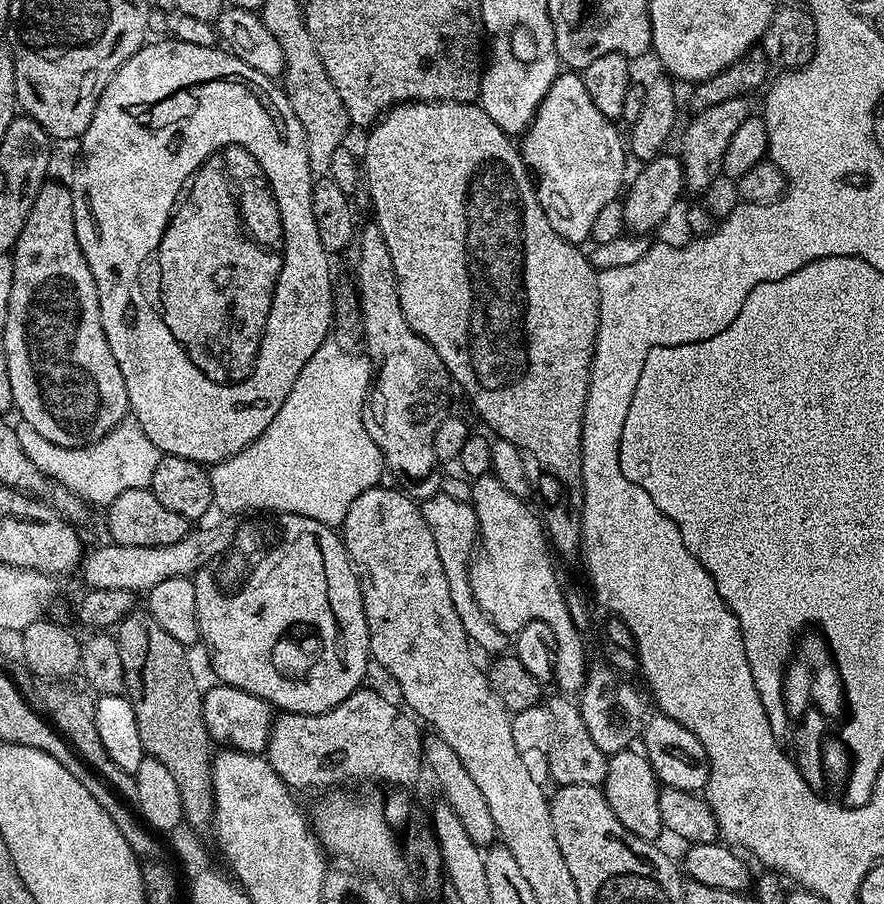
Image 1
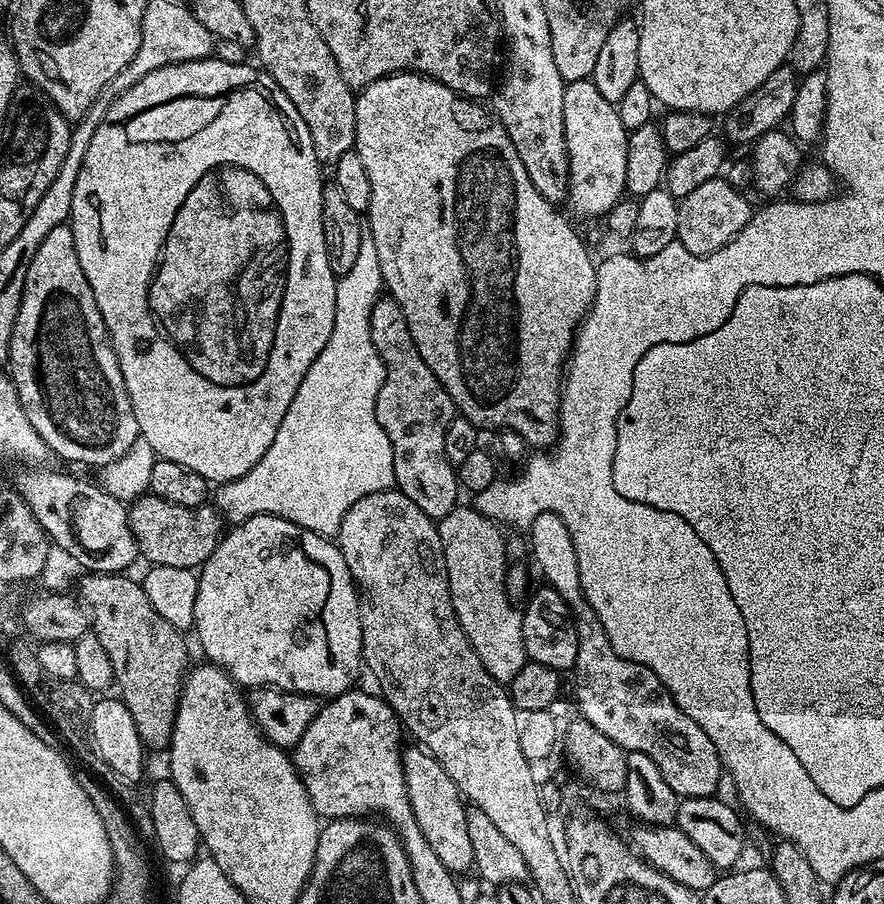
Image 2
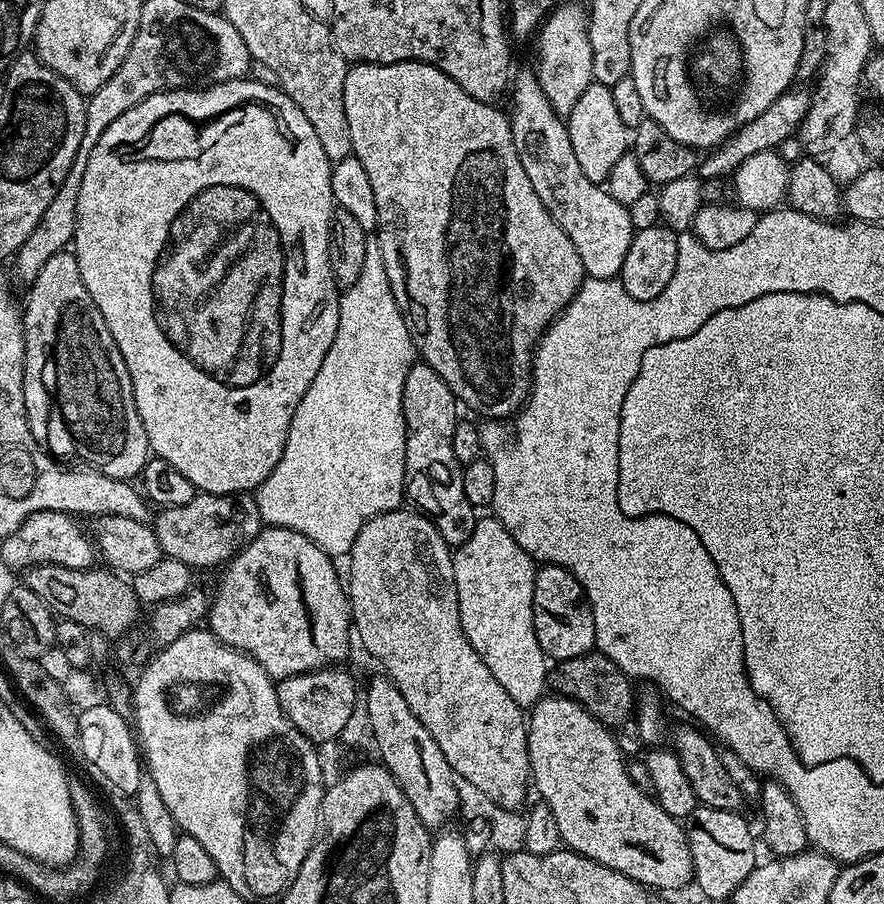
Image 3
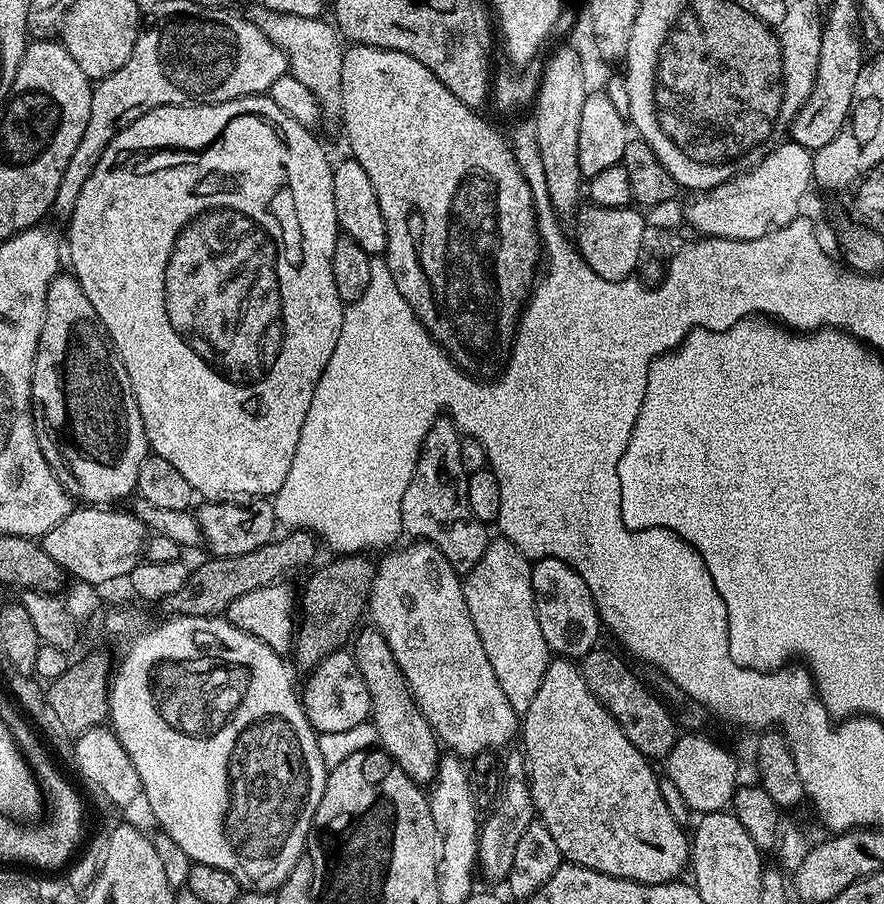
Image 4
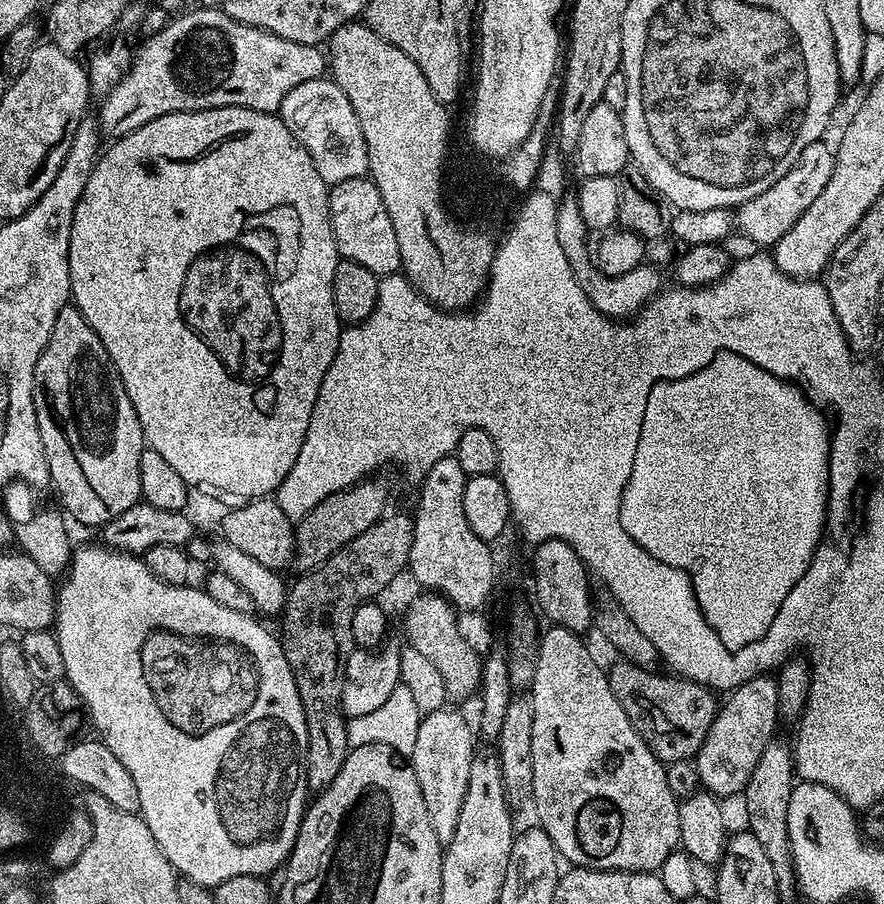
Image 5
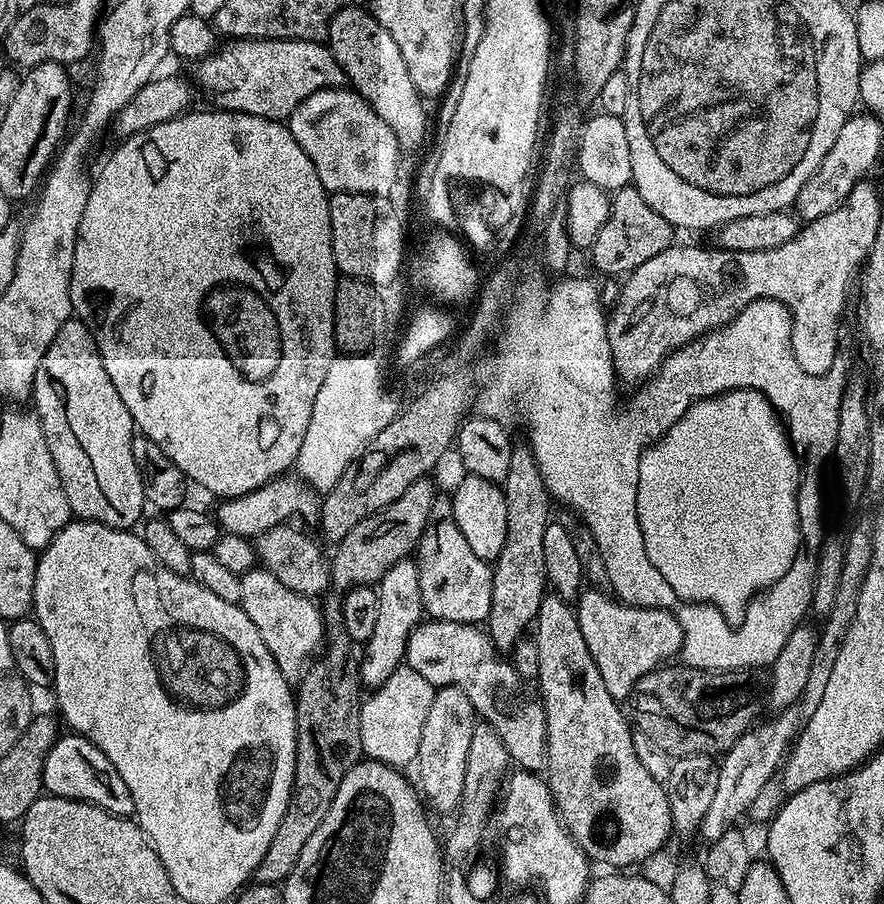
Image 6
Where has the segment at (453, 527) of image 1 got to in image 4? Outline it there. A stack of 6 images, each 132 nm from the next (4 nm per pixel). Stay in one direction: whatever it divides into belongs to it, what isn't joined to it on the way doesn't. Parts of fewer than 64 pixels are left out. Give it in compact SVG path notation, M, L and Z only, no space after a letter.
M493 539L482 559L467 573L463 588L471 622L482 640L486 658L492 664L500 688L516 713L523 714L541 688L550 663L550 653L538 625L533 600L531 561L510 541Z

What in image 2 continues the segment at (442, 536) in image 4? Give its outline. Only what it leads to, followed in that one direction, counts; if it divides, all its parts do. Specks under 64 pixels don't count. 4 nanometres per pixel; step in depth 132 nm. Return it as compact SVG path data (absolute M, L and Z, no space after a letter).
M387 294L381 295L373 303L368 321L372 345L384 363L384 381L378 390L376 417L378 426L382 426L386 438L390 438L395 487L423 514L439 522L458 504L458 472L446 458L444 441L446 426L450 426L454 415L452 399L434 370L422 362L418 346L414 346L414 338L410 338L406 314L402 314L402 306L398 306L396 300Z

